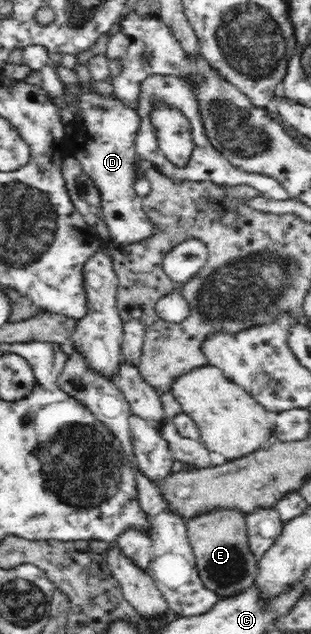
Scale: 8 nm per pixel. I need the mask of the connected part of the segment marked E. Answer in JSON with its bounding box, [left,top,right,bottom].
[188,507,259,598]

